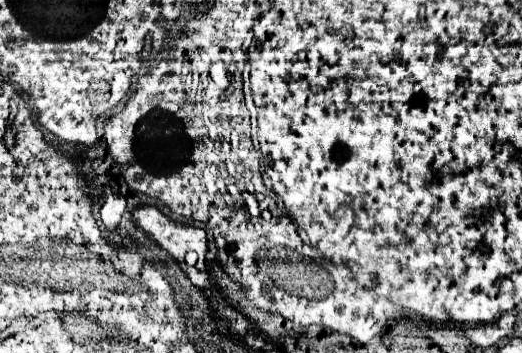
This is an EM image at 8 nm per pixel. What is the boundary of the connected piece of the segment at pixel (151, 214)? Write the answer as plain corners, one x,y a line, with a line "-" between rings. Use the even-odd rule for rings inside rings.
147,205
147,207
141,207
141,209
133,211
133,217
135,217
137,225
143,231
147,231
163,249
169,251
171,257
175,257
179,261
179,265
183,267
183,271
187,273
187,277
191,279
191,283
197,285
197,287
201,287
201,289
205,289
205,275
207,275
207,267
209,267
207,265
207,251
209,251
209,247
207,247
207,231
201,229
201,227
191,227
191,225
185,225
181,221
175,221
175,219
163,215
153,205
-
189,251
197,253
197,263
195,265
187,265
187,261
185,261
185,255

